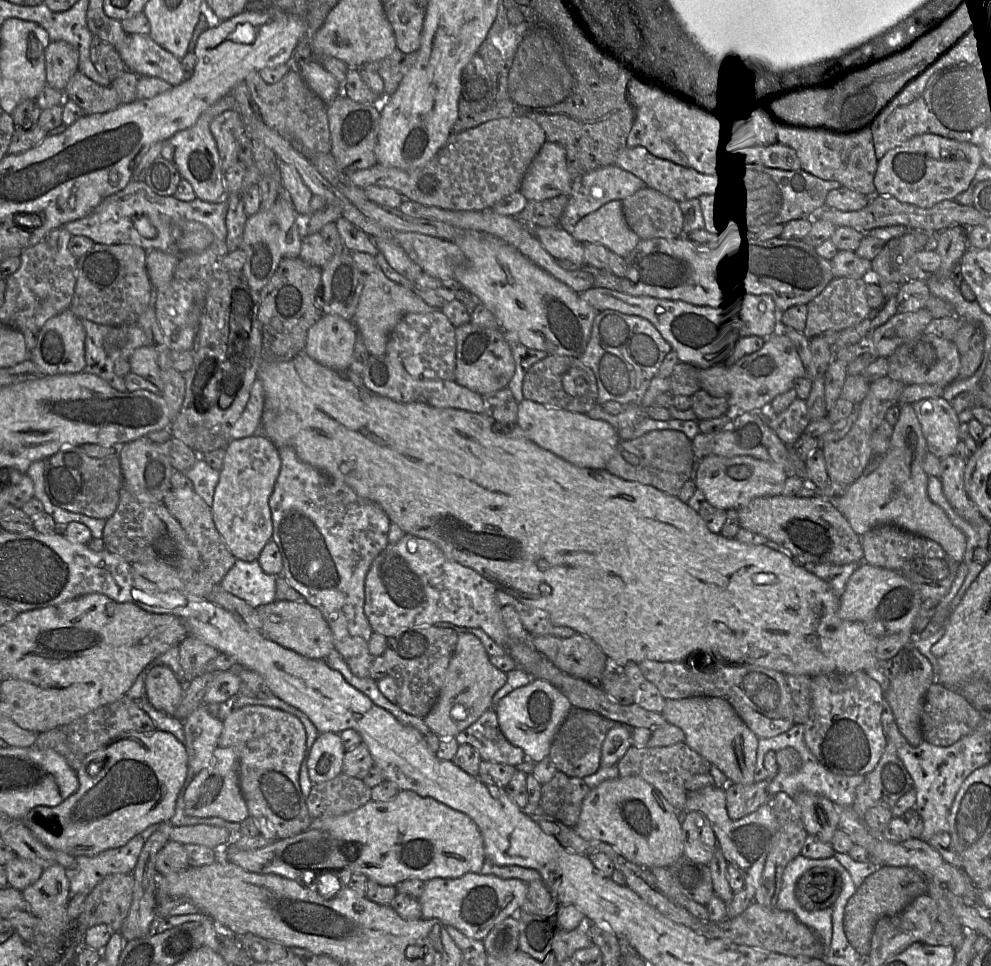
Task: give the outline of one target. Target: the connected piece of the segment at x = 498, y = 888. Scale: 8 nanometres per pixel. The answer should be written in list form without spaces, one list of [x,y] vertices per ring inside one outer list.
[[[466,873],[458,878],[435,877],[428,880],[419,902],[422,918],[437,918],[445,926],[453,926],[465,936],[483,941],[494,925],[507,917],[517,915],[526,893],[527,883],[524,881]]]

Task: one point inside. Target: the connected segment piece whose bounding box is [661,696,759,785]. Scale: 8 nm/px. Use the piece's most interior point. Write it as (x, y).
(713, 729)

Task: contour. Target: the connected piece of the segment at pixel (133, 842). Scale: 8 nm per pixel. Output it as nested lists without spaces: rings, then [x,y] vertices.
[[[154,824],[130,839],[125,845],[107,849],[93,857],[77,856],[75,864],[67,871],[69,873],[69,899],[76,895],[87,896],[106,876],[112,874],[132,874],[141,850],[147,839],[159,828]]]

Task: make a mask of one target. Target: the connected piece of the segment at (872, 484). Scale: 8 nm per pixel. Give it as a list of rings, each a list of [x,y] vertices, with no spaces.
[[[904,402],[893,426],[886,453],[846,486],[843,495],[827,499],[842,512],[860,536],[881,525],[895,525],[937,541],[956,562],[960,562],[966,550],[966,536],[929,497],[929,476],[923,467],[927,453],[927,441],[914,404]]]

